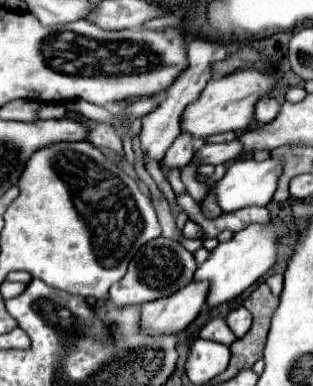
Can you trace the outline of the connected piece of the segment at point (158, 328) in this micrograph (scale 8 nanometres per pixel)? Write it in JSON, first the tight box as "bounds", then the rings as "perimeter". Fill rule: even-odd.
{"bounds":[142,280,208,334],"perimeter":[[[192,280],[178,294],[142,304],[142,330],[146,334],[178,334],[202,312],[208,294],[206,282]]]}

